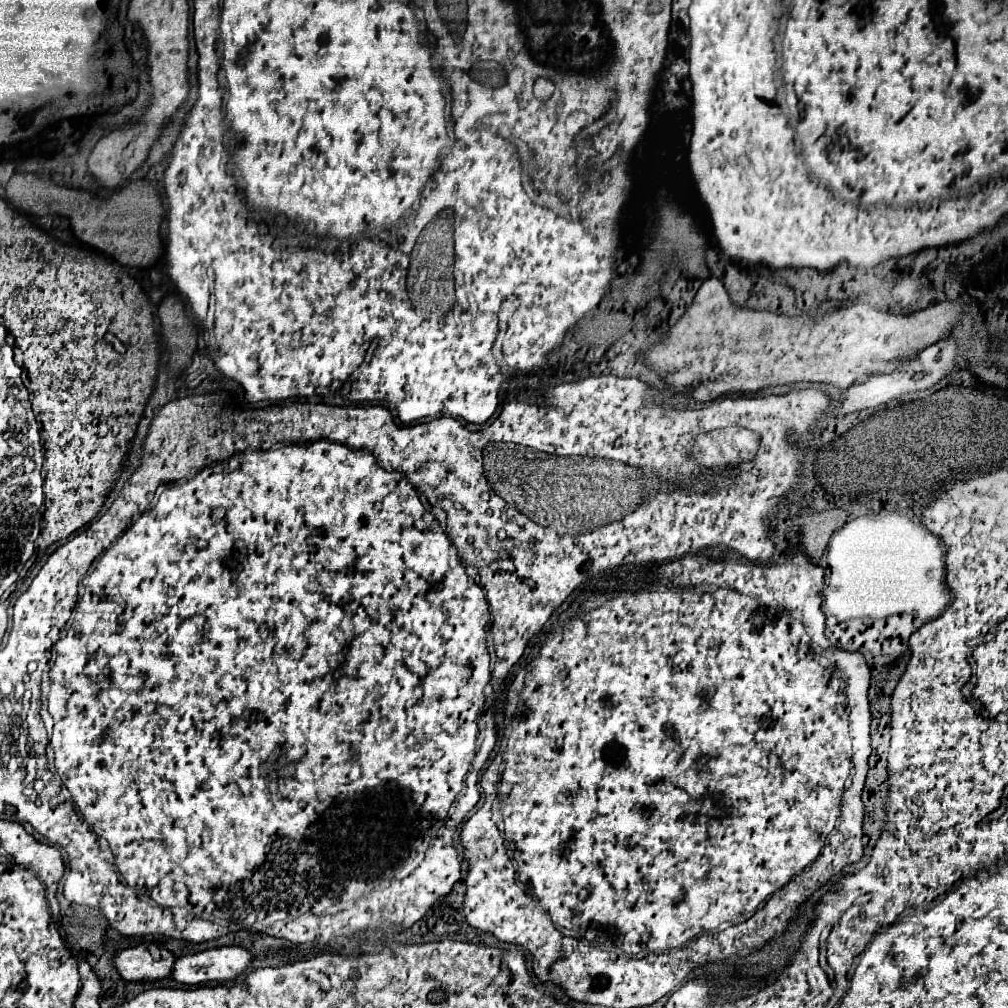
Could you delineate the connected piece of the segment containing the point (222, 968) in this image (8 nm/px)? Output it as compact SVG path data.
M241 946L211 948L177 958L171 978L187 986L223 982L239 976L249 962L251 962L251 954Z

